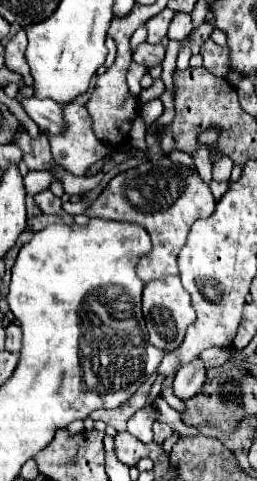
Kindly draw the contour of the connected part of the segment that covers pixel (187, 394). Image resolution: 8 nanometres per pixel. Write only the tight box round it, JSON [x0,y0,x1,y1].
[173,357,207,399]

